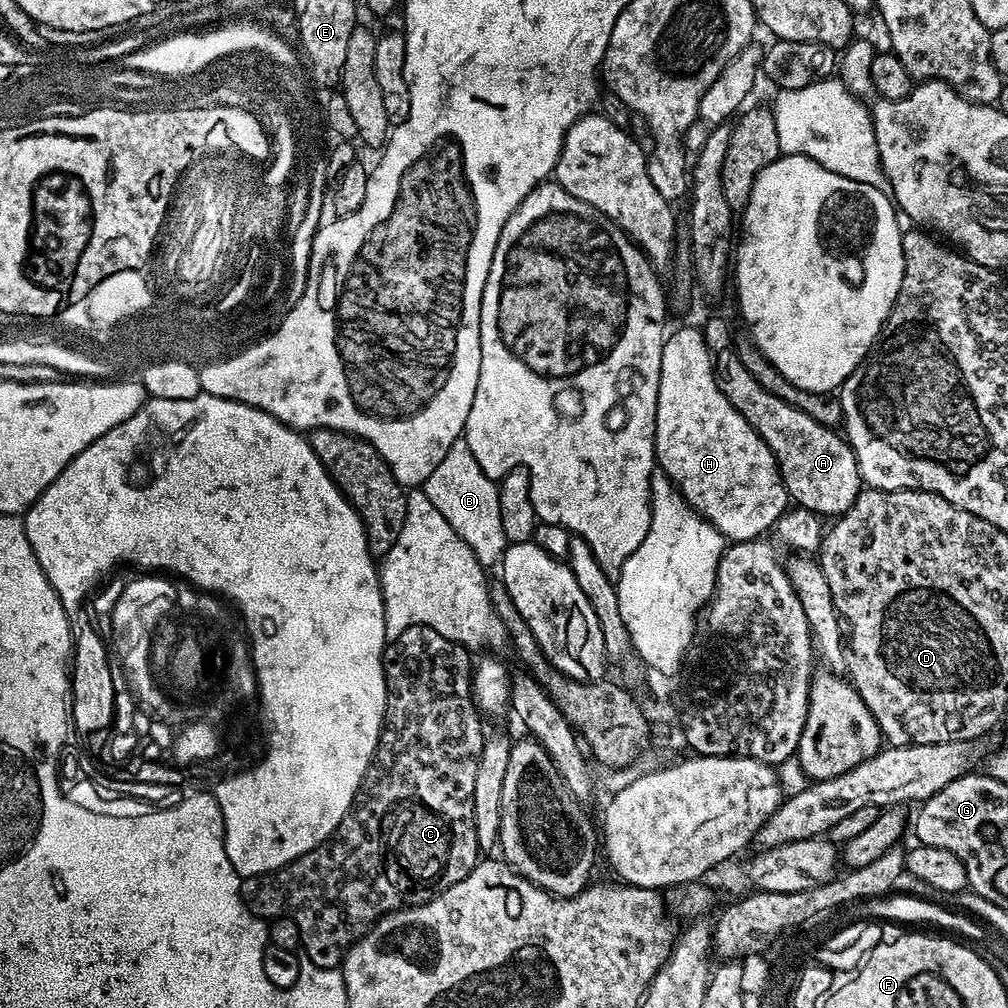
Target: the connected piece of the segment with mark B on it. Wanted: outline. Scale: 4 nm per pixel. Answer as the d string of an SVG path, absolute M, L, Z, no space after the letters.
M463 437L450 446L437 469L422 485L422 490L450 526L454 527L454 532L470 546L480 564L490 568L503 559L508 543L502 531L501 511L498 510L499 485L485 474Z

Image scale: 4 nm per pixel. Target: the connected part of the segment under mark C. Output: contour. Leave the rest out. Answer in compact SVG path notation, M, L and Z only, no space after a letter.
M415 624L402 630L402 634L398 634L398 638L387 645L384 654L382 675L386 678L386 686L388 687L384 728L380 732L380 741L376 752L372 755L372 764L364 776L364 781L360 784L360 791L356 794L352 811L347 812L344 821L333 830L331 836L327 840L323 840L314 850L302 854L275 875L265 874L243 881L244 903L251 911L261 917L271 917L277 911L277 909L275 910L276 896L280 899L280 904L284 907L281 909L291 916L294 922L298 922L303 951L308 951L305 952L307 959L312 960L316 968L339 969L344 962L345 949L355 944L361 935L367 932L381 916L385 916L388 912L397 912L400 908L411 908L412 905L422 904L425 900L433 900L450 886L454 886L454 882L462 882L462 878L466 878L466 874L470 874L470 870L478 862L482 849L476 841L476 831L474 830L474 777L478 775L478 758L482 754L486 731L484 731L483 722L480 721L482 713L474 699L474 663L472 664L472 660L468 656L471 656L469 649L450 642L450 638L442 638L442 634L438 634L438 630L434 630L430 626Z

